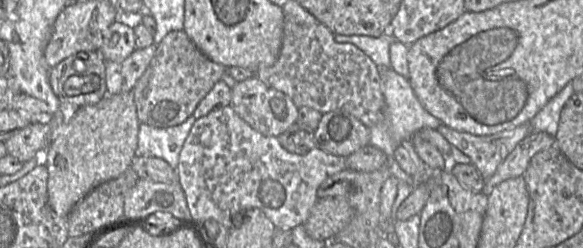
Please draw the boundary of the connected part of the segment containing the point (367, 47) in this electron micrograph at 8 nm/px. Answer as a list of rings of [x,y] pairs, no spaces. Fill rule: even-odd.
[[[384,33],[379,37],[335,35],[334,40],[337,43],[355,45],[379,68],[390,68],[390,45],[393,41],[397,41],[390,33]]]

